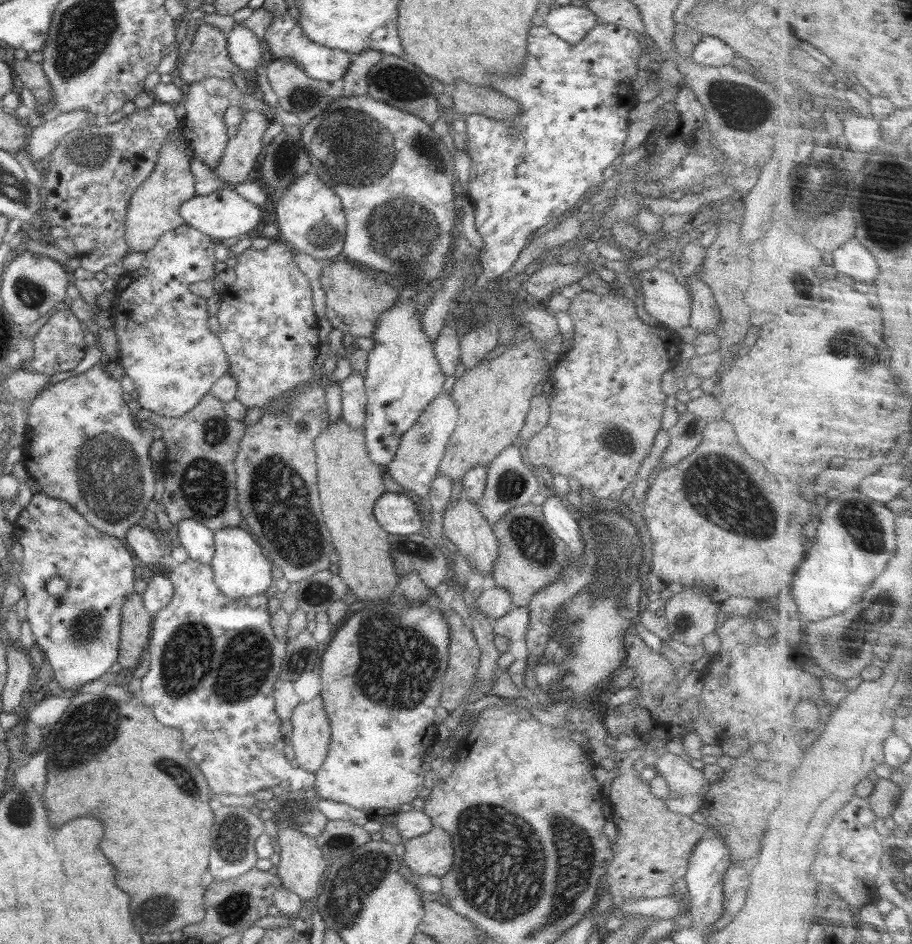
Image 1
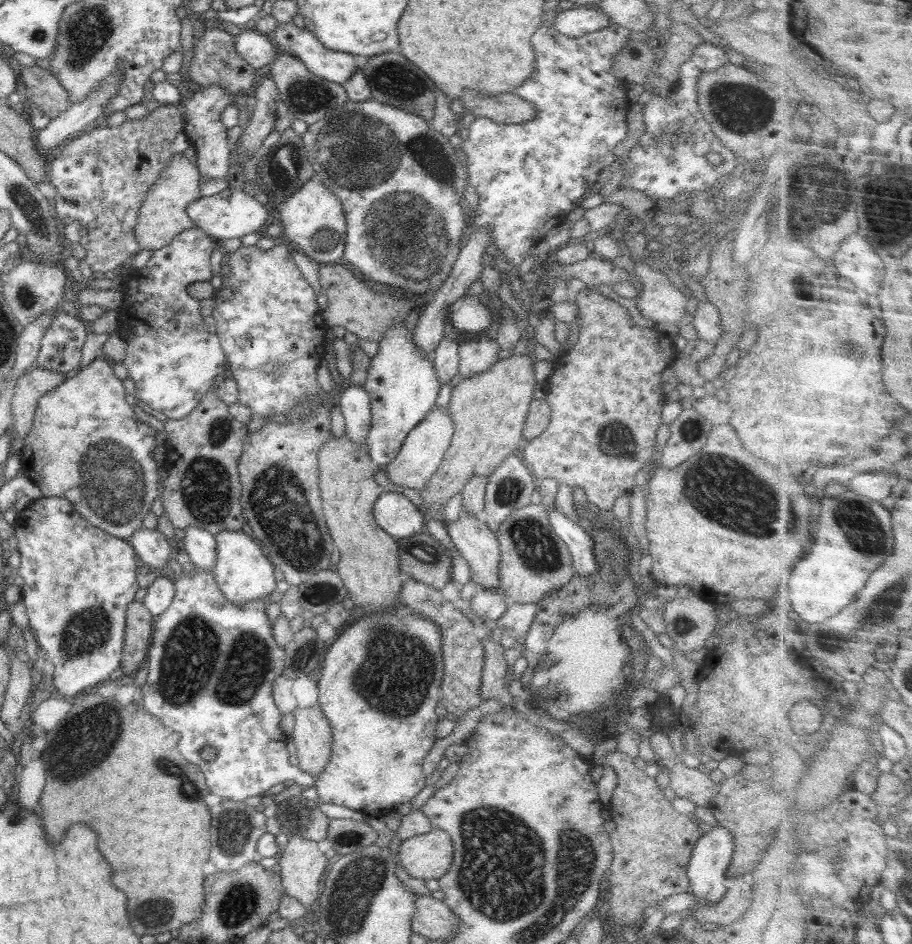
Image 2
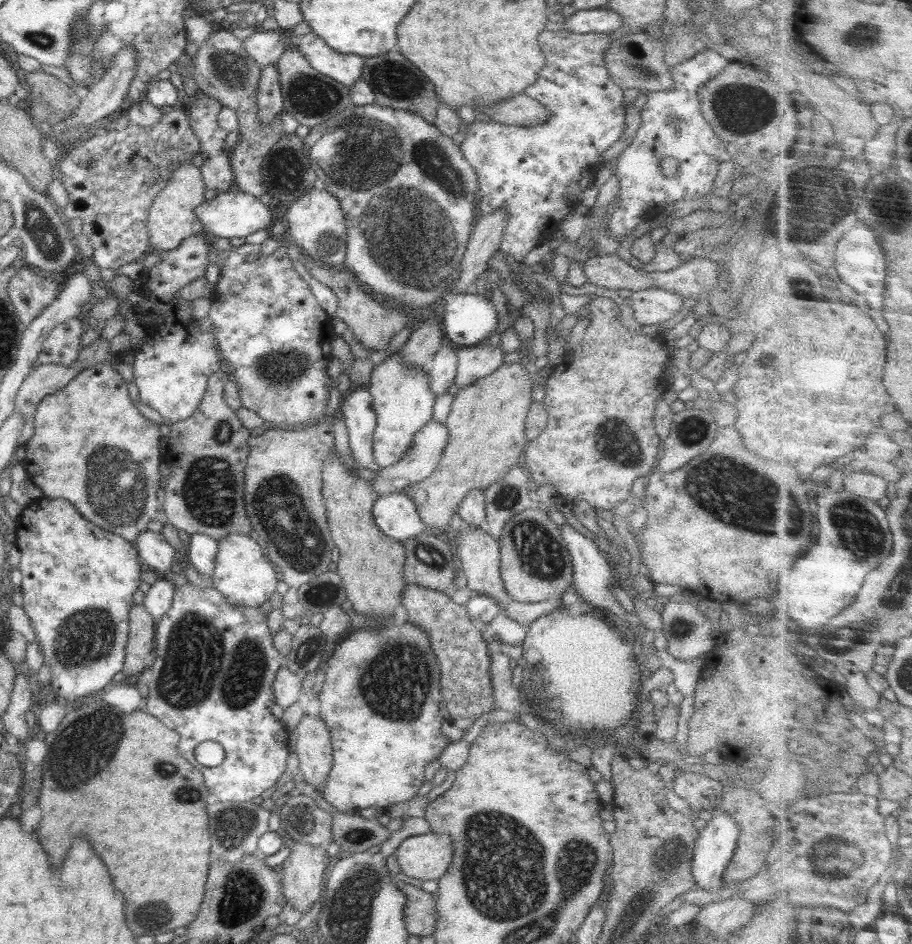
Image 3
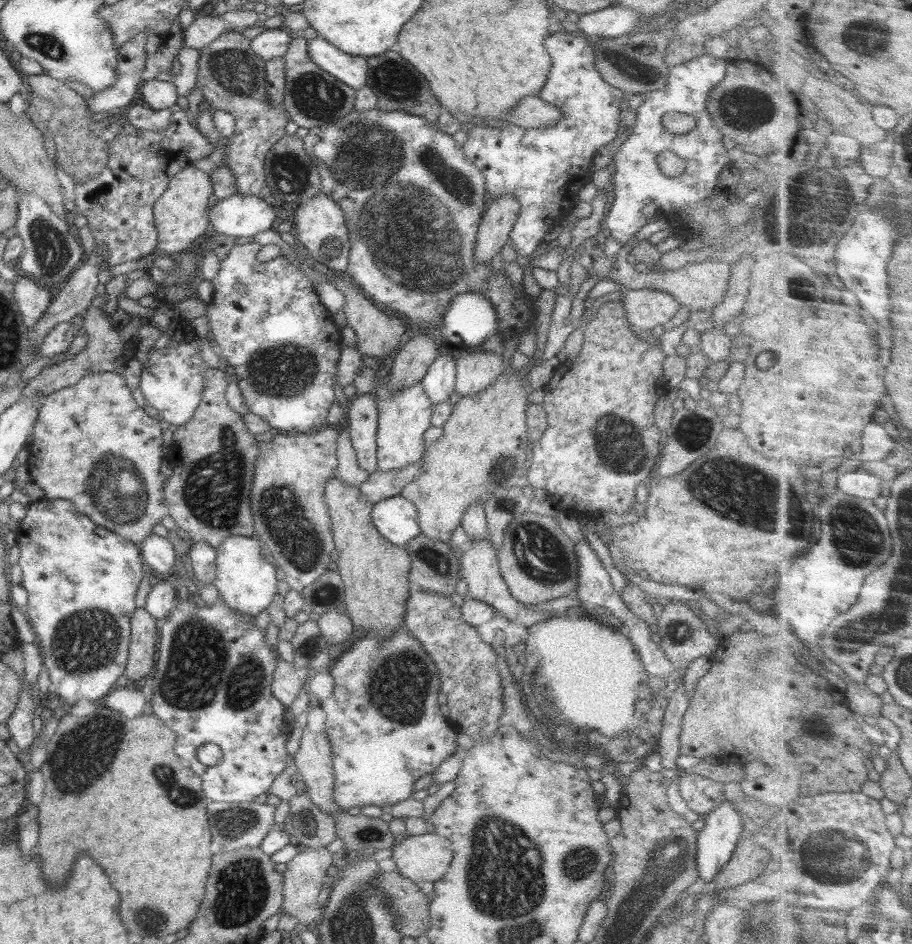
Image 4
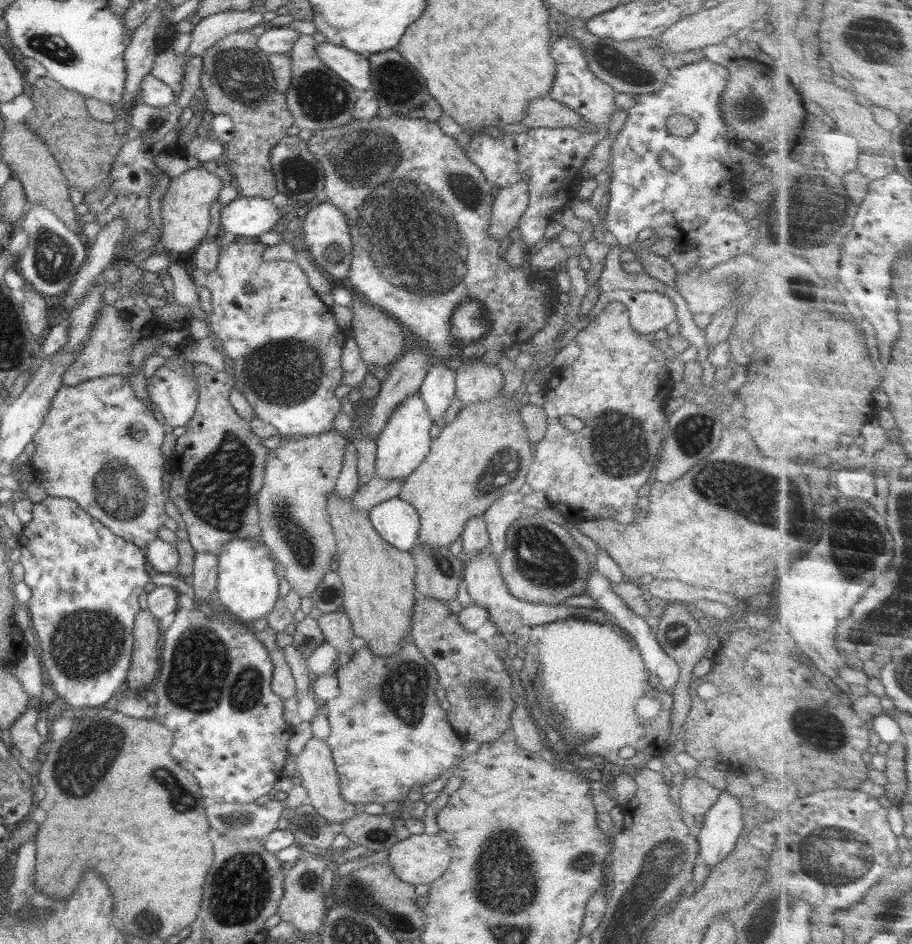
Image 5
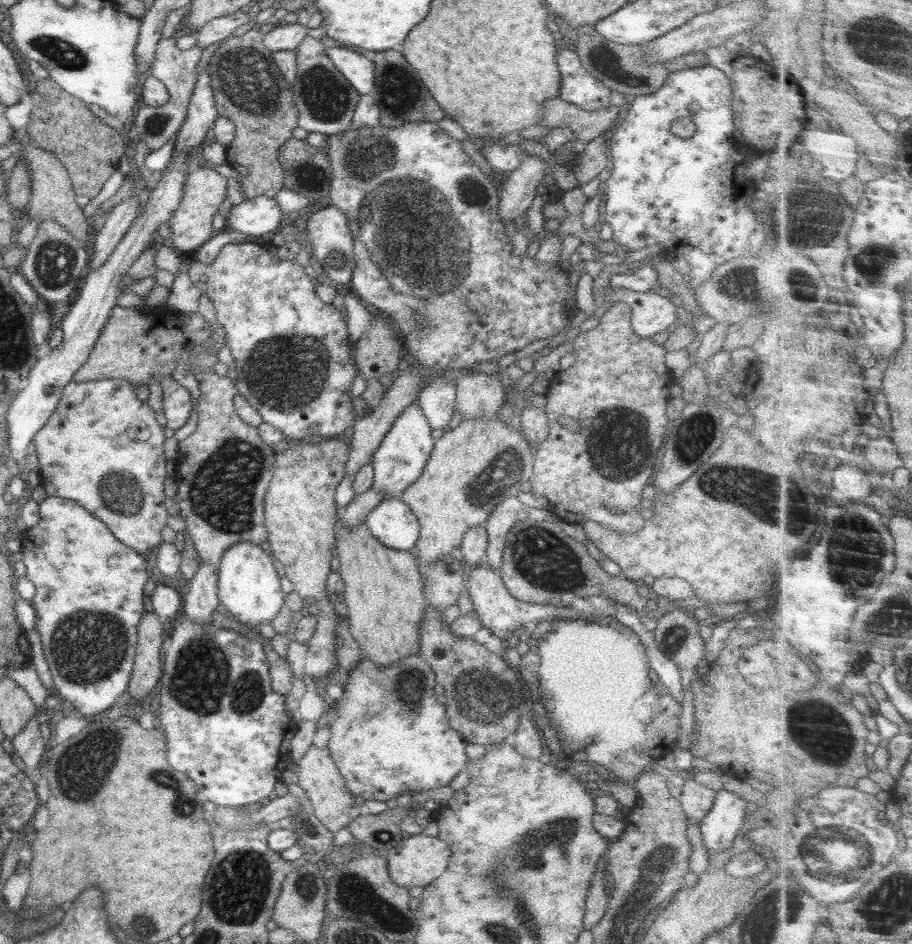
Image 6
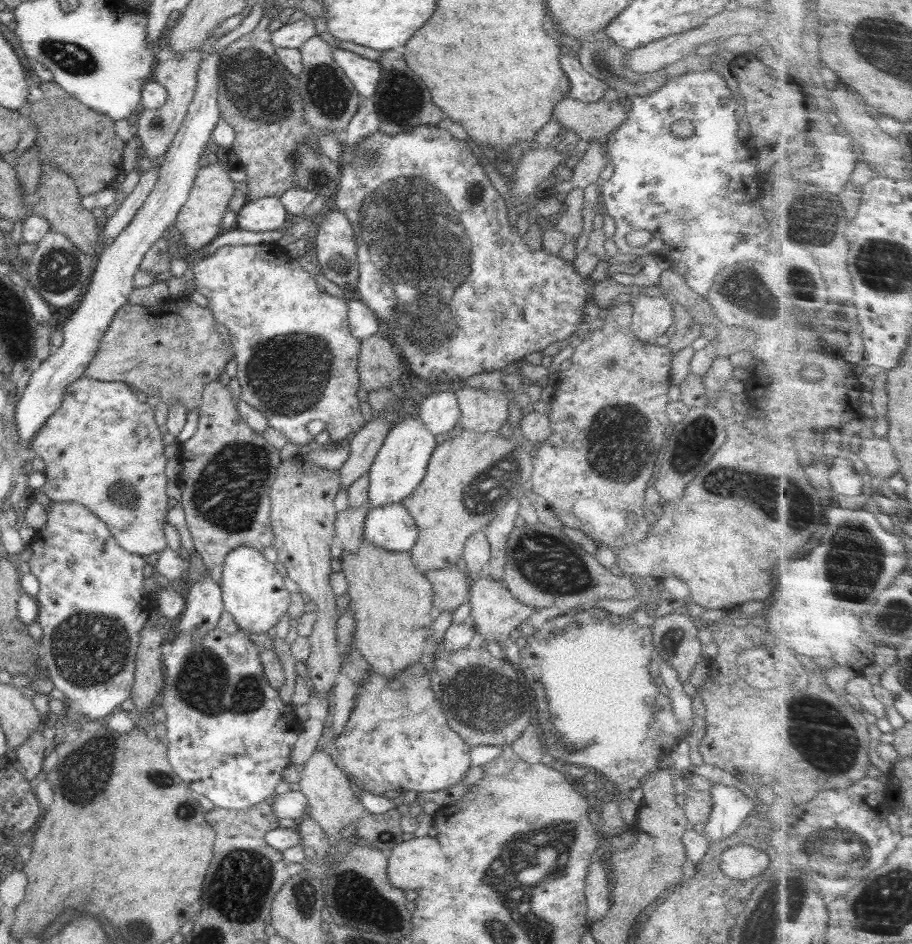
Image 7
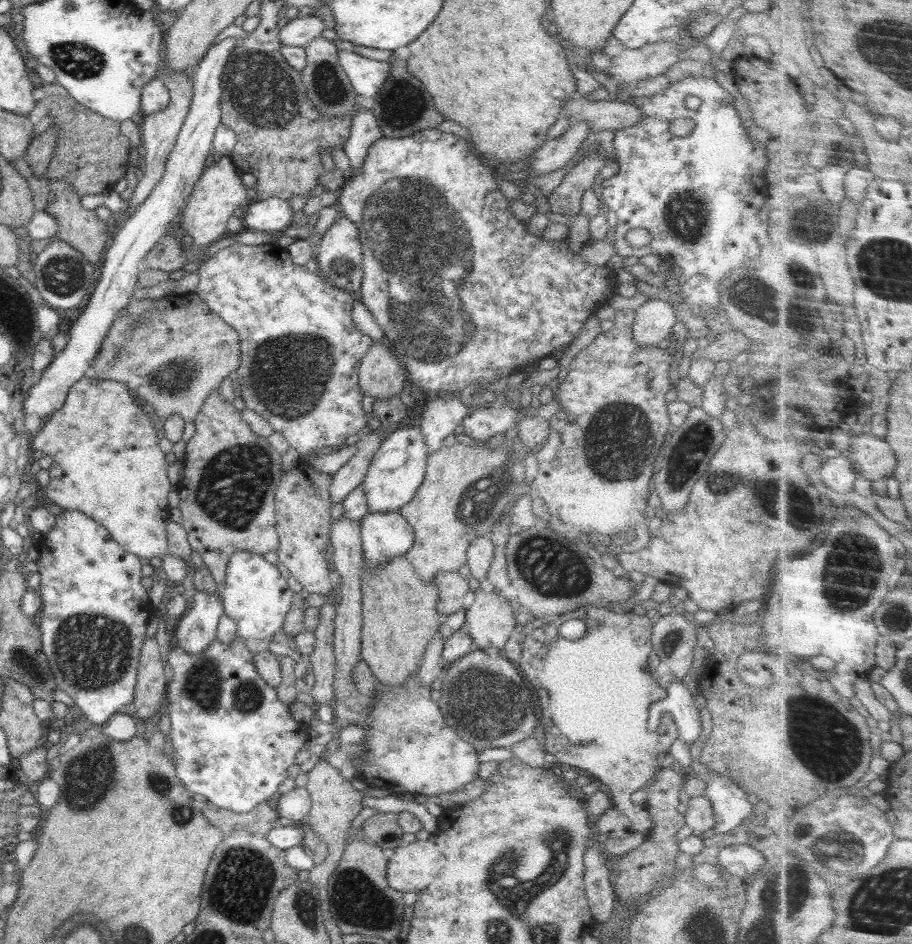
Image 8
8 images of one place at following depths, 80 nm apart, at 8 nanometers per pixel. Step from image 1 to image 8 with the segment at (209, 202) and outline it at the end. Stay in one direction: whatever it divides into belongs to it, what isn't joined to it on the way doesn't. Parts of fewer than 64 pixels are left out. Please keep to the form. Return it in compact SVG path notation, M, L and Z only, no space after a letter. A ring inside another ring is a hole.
M283 198L254 199L245 208L244 225L248 230L280 233L292 222L295 211Z

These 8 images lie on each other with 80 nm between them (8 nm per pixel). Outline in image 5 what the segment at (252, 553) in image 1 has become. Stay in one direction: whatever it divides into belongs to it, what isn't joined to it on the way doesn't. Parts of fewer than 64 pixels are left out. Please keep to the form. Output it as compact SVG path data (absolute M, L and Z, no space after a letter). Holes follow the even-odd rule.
M234 539L225 542L217 556L218 576L216 602L231 616L251 625L274 610L279 599L279 579L268 547L255 539Z

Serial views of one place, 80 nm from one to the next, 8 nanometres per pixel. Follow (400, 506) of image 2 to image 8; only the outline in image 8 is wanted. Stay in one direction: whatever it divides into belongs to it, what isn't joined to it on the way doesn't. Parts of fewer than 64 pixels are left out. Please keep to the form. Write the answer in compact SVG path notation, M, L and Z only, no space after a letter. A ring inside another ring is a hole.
M369 511L359 522L368 572L378 572L382 564L404 556L414 546L415 532L400 511Z

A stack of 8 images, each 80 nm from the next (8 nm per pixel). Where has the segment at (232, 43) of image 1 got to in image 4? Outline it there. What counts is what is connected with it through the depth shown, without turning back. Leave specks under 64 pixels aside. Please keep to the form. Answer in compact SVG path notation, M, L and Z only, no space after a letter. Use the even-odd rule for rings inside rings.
M283 27L277 29L265 28L256 38L251 40L251 49L266 61L280 58L286 54L295 35L292 31Z

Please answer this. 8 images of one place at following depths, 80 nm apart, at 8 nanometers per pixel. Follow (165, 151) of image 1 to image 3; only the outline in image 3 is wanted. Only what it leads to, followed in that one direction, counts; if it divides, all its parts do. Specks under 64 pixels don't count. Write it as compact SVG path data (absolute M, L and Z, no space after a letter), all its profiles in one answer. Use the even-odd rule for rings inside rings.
M182 164L171 174L165 187L156 195L152 206L148 209L146 231L148 231L149 246L157 253L176 248L184 239L204 233L204 225L196 217L195 208L207 200L200 169L192 164Z

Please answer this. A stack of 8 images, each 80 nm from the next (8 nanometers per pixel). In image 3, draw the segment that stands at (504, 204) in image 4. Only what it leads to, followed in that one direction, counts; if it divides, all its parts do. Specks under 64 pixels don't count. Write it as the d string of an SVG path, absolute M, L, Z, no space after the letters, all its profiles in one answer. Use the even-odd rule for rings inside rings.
M503 208L478 218L466 243L459 277L450 293L466 293L481 285L481 275L499 249L506 224L506 211Z

